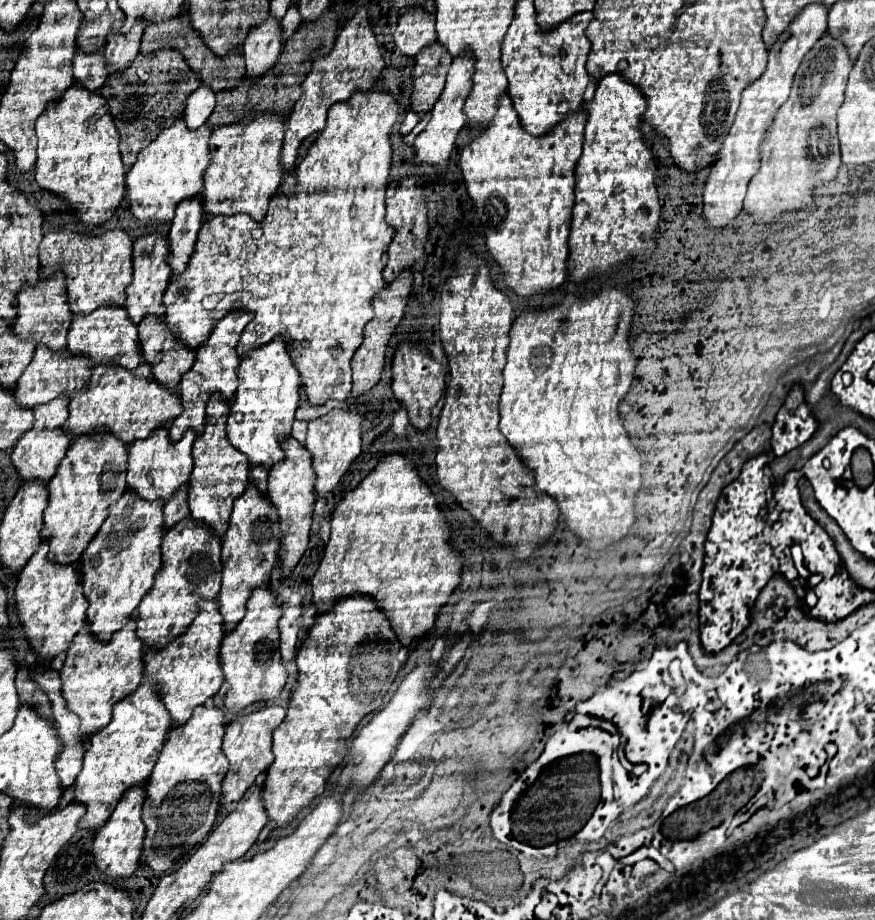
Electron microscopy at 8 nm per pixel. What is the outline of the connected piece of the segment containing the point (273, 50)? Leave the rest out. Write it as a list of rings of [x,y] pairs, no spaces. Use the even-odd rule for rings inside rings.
[[[268,16],[268,20],[256,30],[250,30],[242,46],[248,80],[256,80],[264,76],[268,70],[272,70],[282,52],[280,34],[280,22],[276,22],[272,16]]]

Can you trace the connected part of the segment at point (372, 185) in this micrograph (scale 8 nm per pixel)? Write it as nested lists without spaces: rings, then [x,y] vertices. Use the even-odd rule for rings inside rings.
[[[376,88],[354,94],[348,102],[334,104],[328,110],[328,122],[320,138],[312,144],[300,166],[296,166],[294,176],[286,176],[280,188],[286,190],[288,198],[284,212],[268,212],[262,222],[244,214],[206,218],[186,272],[176,276],[164,294],[164,322],[186,348],[198,350],[204,346],[216,322],[226,314],[248,310],[254,318],[240,336],[238,358],[280,336],[288,346],[310,404],[318,406],[350,396],[350,360],[362,344],[364,326],[374,318],[370,302],[386,284],[382,272],[386,268],[386,250],[394,238],[392,226],[384,220],[384,198],[392,158],[390,130],[398,112],[400,106],[394,96]]]

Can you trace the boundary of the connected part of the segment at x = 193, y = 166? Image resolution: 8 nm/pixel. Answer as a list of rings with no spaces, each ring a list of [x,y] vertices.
[[[178,118],[174,120],[170,130],[160,132],[158,138],[138,154],[136,164],[126,174],[128,204],[136,220],[140,220],[142,224],[166,224],[174,218],[174,210],[182,200],[190,200],[202,194],[202,174],[210,158],[210,134],[212,132],[206,126],[188,130],[184,118]]]

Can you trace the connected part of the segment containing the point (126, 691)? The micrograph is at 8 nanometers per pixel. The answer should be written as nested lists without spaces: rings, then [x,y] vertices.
[[[136,620],[118,630],[108,644],[102,644],[92,638],[86,624],[76,634],[72,646],[66,652],[66,662],[64,668],[60,670],[62,696],[66,700],[68,710],[80,718],[80,740],[86,740],[88,736],[108,726],[112,720],[112,706],[130,696],[132,692],[136,692],[136,688],[142,682],[144,642],[136,636],[134,630]]]

